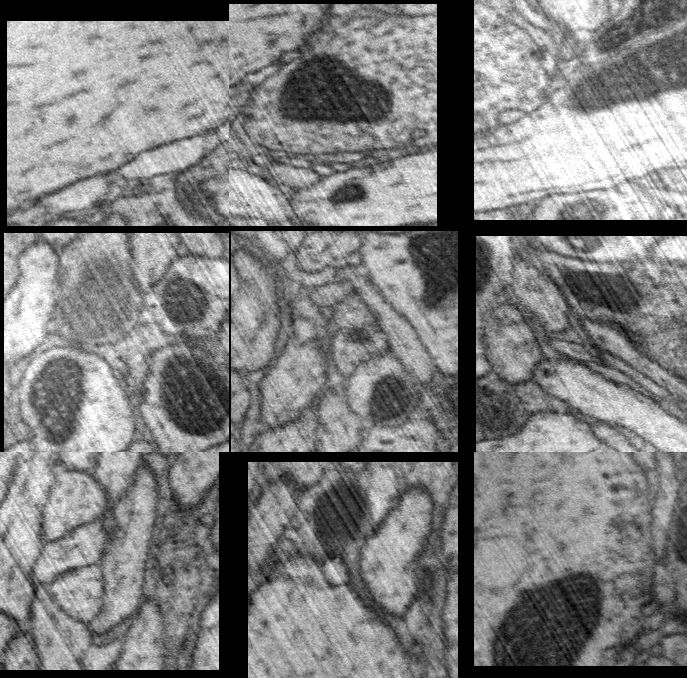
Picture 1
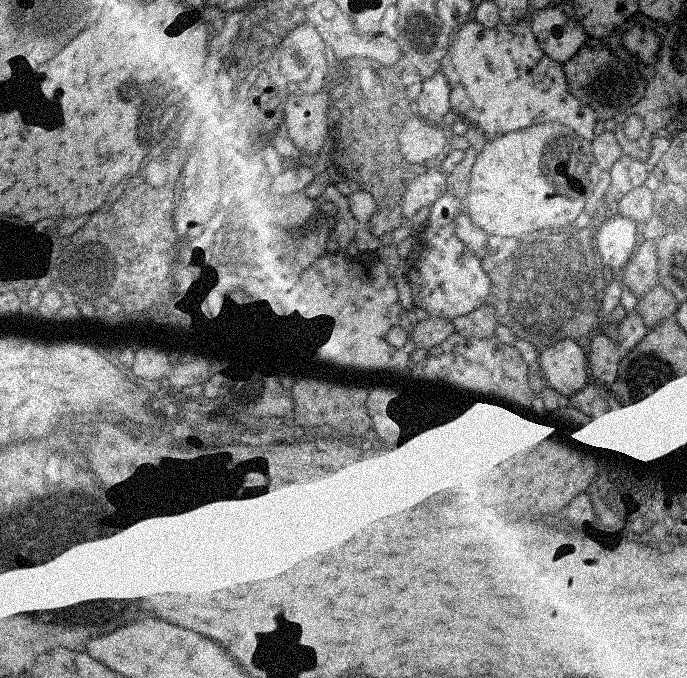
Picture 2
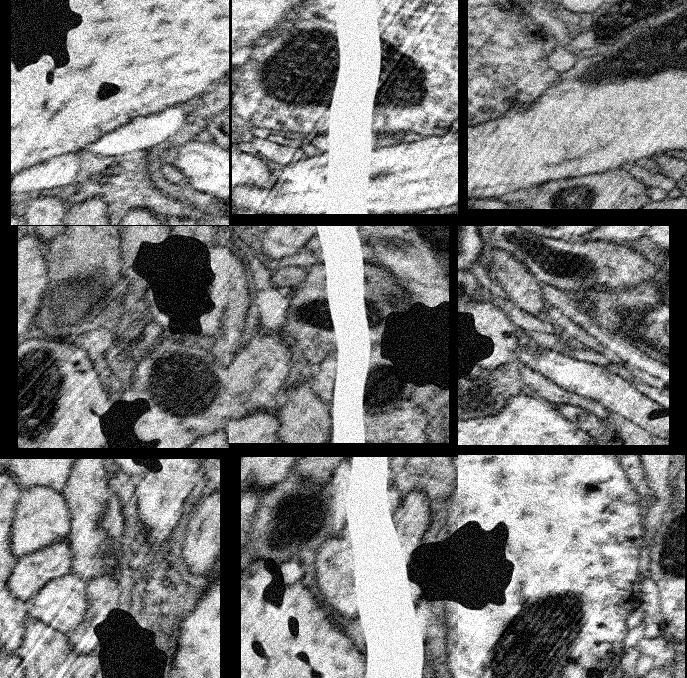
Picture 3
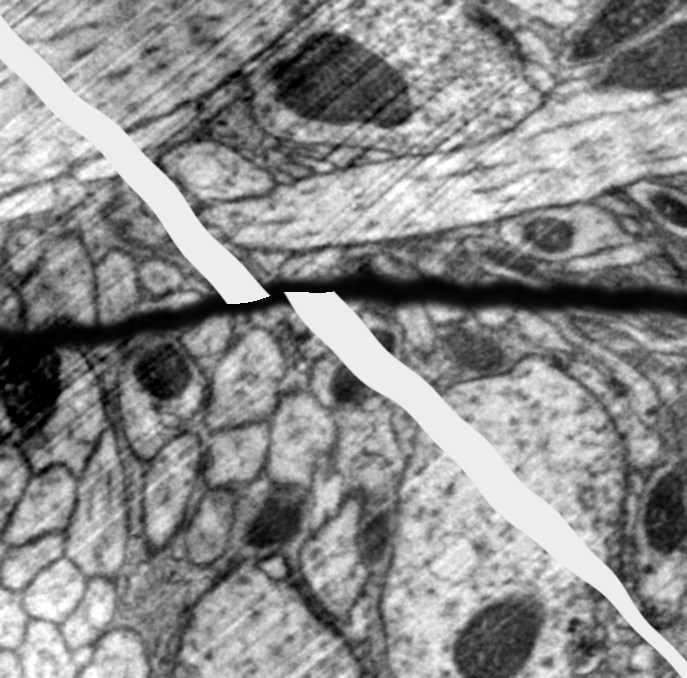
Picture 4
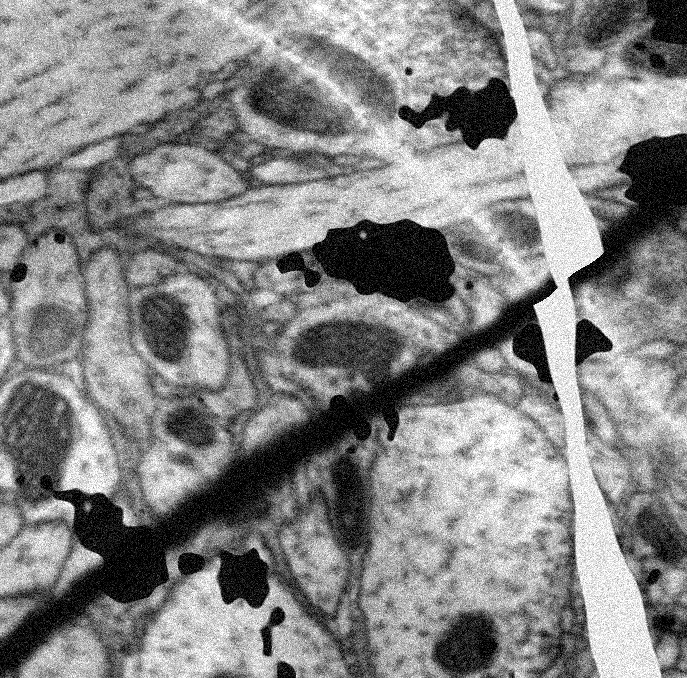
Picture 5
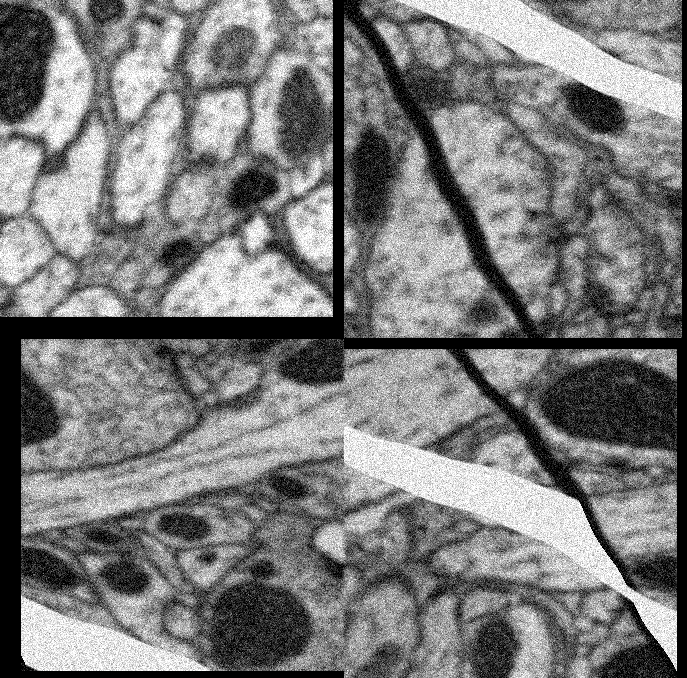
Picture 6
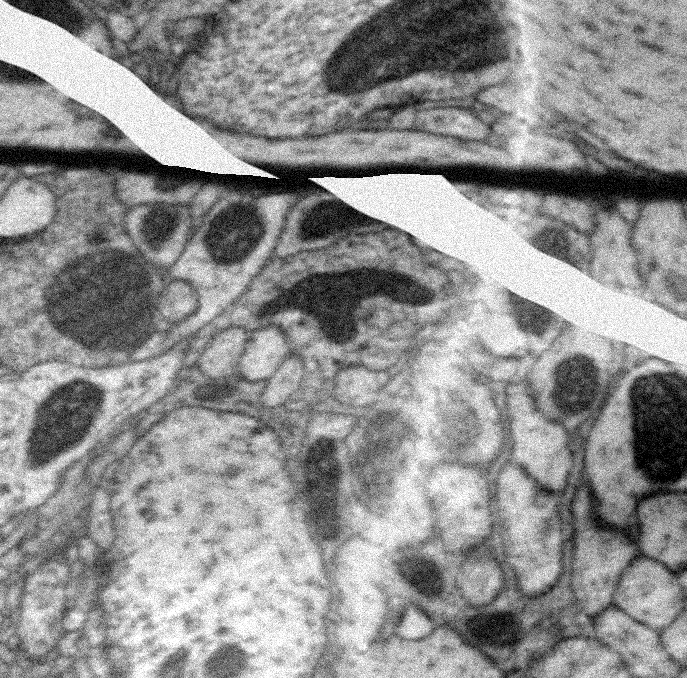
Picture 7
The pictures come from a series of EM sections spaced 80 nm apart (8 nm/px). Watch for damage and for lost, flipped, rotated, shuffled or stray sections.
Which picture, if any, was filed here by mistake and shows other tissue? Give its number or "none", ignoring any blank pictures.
2

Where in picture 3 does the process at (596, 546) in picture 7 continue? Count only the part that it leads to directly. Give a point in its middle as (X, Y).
(90, 545)

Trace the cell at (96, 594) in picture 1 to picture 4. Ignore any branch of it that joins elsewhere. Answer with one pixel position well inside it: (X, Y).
(56, 589)

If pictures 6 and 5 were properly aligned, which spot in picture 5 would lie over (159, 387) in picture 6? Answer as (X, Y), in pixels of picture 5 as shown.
(484, 67)

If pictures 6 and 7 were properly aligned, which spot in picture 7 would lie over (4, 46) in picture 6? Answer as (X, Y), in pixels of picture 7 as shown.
(667, 408)

